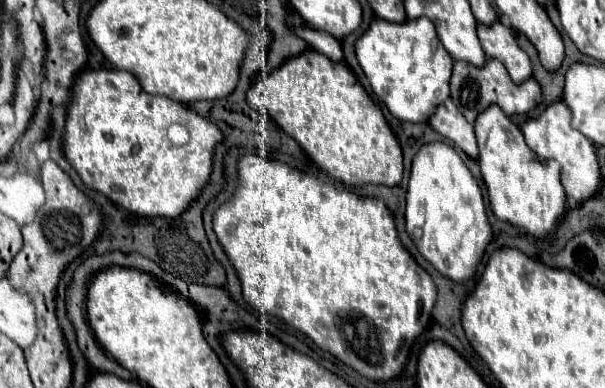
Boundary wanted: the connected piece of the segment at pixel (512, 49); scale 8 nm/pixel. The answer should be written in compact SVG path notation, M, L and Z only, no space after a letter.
M495 23L495 27L477 25L477 33L487 57L499 59L505 65L507 73L511 75L513 83L523 83L525 79L533 77L531 61L527 53L517 45L513 31L507 25L503 23Z

